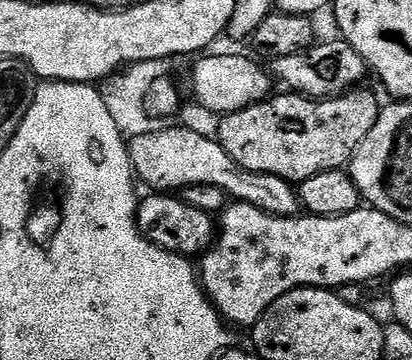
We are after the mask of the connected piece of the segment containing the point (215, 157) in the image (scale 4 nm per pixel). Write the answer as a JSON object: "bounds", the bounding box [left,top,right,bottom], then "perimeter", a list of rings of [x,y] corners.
{"bounds":[129,127,283,214],"perimeter":[[[163,127],[160,133],[144,134],[142,137],[136,137],[129,141],[130,145],[130,164],[134,167],[133,175],[143,180],[144,183],[158,194],[174,194],[188,186],[200,186],[201,184],[210,184],[214,188],[222,189],[227,197],[243,204],[249,204],[251,208],[257,208],[259,212],[269,214],[278,214],[283,210],[282,204],[278,201],[278,196],[274,193],[275,185],[269,179],[261,176],[255,176],[253,173],[239,171],[226,157],[226,152],[210,137],[201,136],[198,132],[193,132],[190,128],[169,128]]]}

